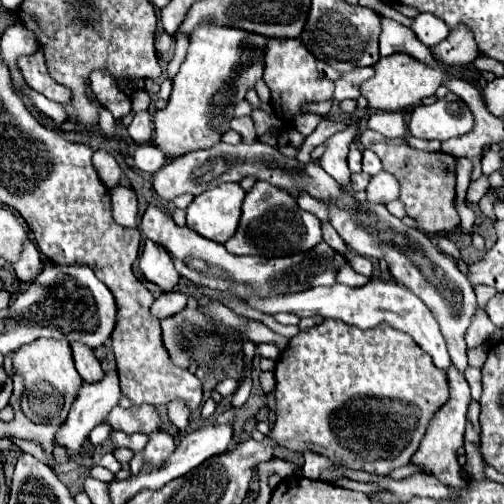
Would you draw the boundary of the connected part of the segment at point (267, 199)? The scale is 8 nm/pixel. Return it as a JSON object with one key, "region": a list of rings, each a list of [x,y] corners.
{"region":[[[255,182],[251,192],[243,200],[243,214],[237,232],[223,244],[231,254],[255,254],[255,256],[291,256],[293,252],[305,252],[321,242],[321,222],[311,212],[297,206],[289,192],[281,192],[265,182]]]}

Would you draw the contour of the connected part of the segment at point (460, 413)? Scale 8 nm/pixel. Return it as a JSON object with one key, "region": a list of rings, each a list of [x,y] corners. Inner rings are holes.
{"region":[[[455,368],[449,370],[449,388],[451,388],[449,400],[435,414],[433,428],[427,428],[427,434],[421,440],[421,446],[415,452],[413,462],[421,464],[427,474],[437,476],[443,484],[453,484],[457,488],[465,488],[467,487],[467,482],[461,478],[461,466],[457,462],[455,452],[463,446],[463,434],[465,434],[465,424],[467,424],[467,410],[469,410],[469,404],[471,404],[471,390],[469,390],[467,380]]]}

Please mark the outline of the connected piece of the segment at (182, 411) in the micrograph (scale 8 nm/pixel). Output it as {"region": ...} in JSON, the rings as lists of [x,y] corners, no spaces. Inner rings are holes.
{"region":[[[179,400],[173,402],[173,404],[169,404],[169,406],[167,406],[167,414],[169,414],[169,420],[171,420],[171,422],[179,428],[179,432],[183,434],[185,428],[187,428],[187,424],[189,424],[189,410],[185,408],[185,404],[181,404]]]}

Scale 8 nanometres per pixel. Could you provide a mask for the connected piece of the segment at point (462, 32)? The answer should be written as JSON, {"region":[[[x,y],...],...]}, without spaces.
{"region":[[[455,28],[431,50],[433,56],[437,56],[437,60],[445,66],[467,66],[479,56],[473,34],[467,28]]]}

